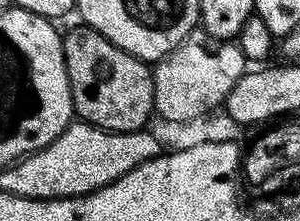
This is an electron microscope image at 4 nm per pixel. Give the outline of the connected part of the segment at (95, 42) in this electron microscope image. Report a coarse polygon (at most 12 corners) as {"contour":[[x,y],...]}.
{"contour":[[78,24],[62,35],[75,114],[118,134],[153,118],[152,67]]}

